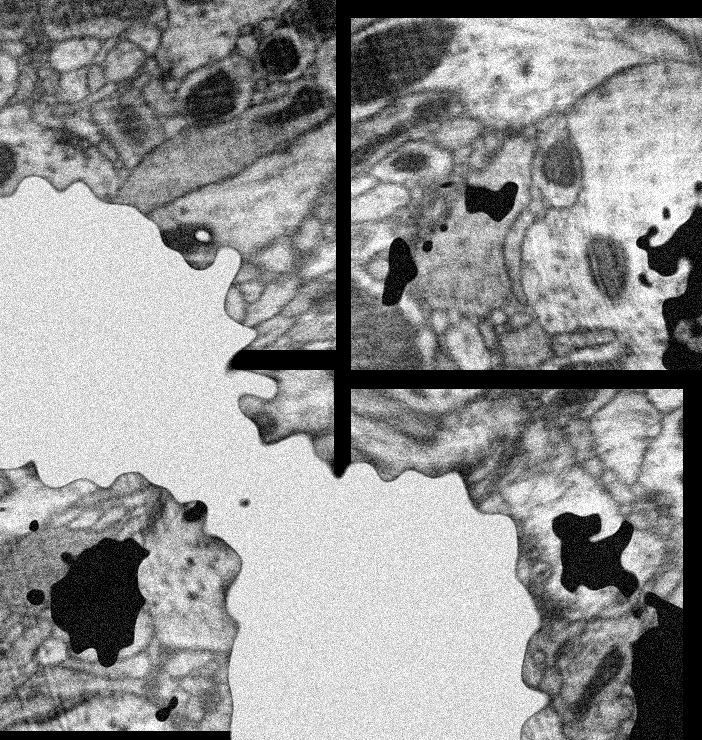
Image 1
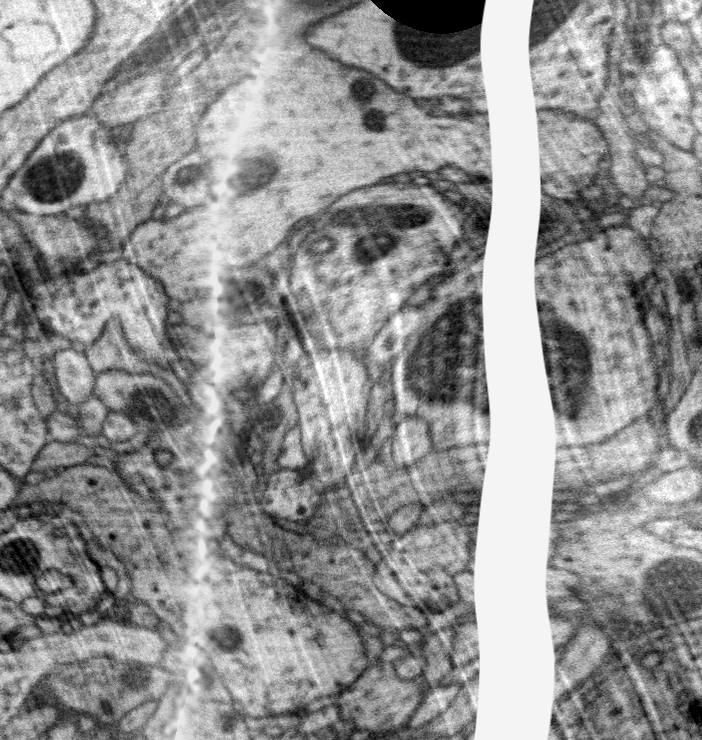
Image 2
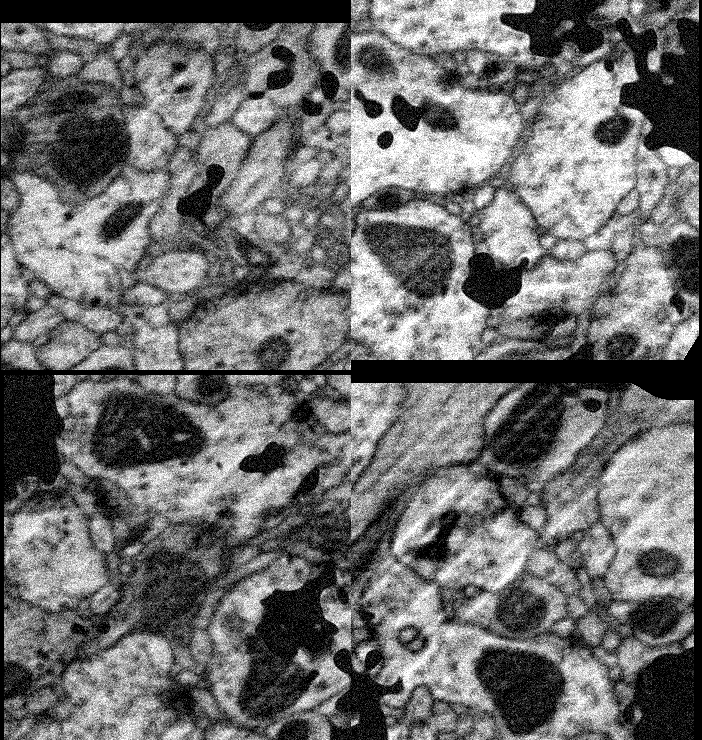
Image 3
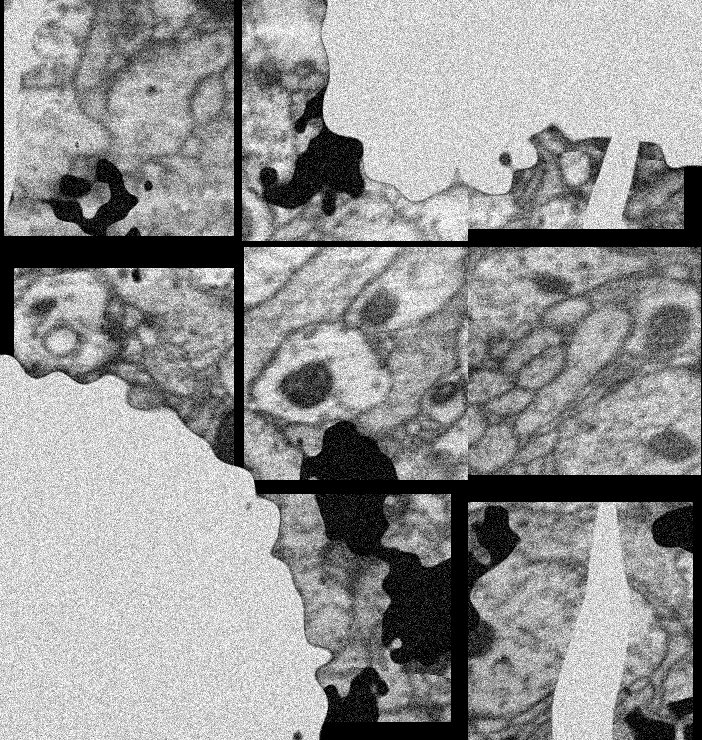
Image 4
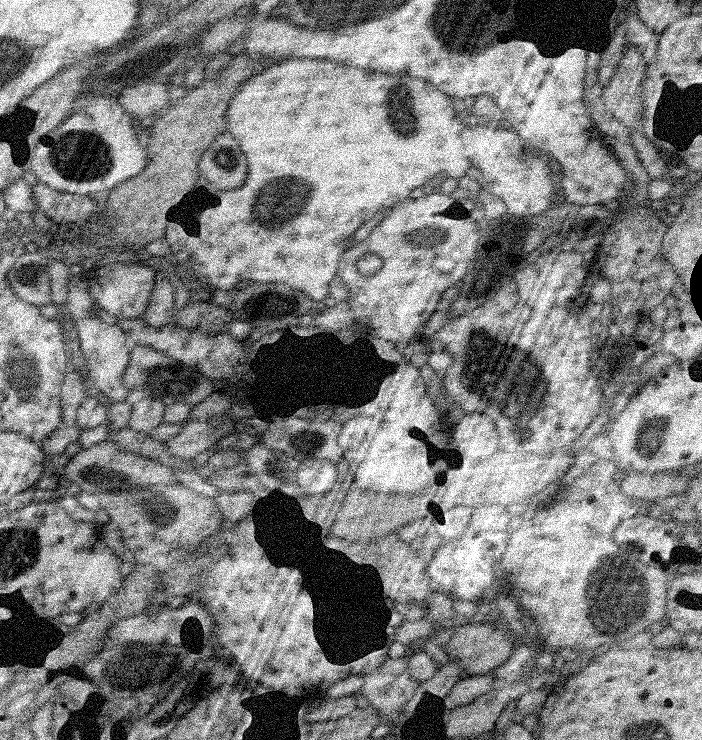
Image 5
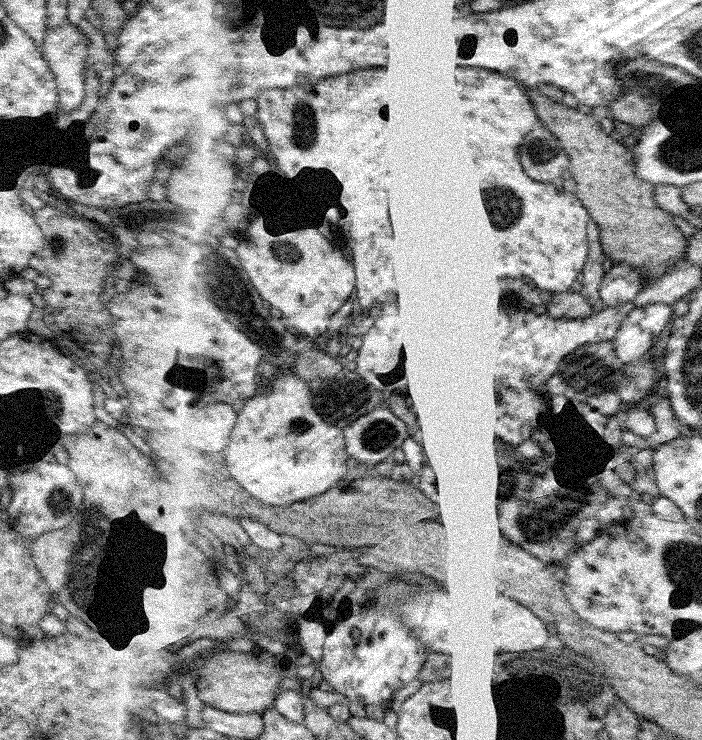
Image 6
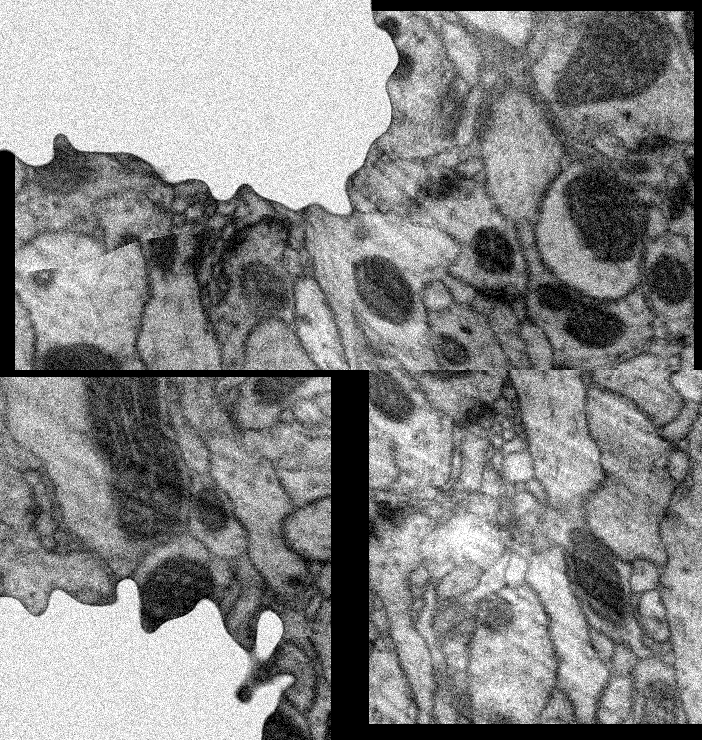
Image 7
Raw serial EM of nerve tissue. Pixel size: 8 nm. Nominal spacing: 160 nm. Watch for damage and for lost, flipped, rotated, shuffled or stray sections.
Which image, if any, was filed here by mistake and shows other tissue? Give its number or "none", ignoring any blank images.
7

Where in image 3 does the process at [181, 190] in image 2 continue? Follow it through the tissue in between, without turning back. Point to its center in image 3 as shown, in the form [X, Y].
[597, 550]

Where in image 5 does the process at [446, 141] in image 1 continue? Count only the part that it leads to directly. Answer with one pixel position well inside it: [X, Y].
[142, 100]

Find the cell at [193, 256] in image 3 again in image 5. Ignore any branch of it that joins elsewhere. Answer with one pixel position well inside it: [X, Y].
[480, 648]

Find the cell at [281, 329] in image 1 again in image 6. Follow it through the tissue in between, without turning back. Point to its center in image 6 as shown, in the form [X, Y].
[376, 733]

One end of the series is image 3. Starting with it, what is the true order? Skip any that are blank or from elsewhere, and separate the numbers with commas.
3, 4, 2, 5, 6, 1

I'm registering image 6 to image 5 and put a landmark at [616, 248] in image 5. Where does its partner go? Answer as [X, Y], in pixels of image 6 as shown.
[88, 233]

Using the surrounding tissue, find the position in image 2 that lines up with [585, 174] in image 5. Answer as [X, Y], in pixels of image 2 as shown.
[628, 158]

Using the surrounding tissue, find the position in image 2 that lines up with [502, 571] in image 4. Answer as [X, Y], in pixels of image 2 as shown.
[254, 576]

